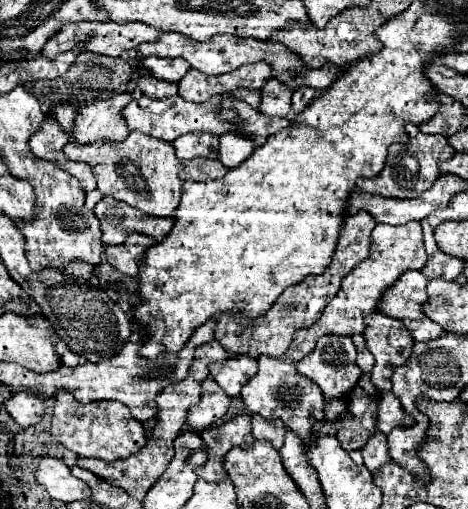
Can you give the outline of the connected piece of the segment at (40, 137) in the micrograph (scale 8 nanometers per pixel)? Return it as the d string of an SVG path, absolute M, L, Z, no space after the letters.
M45 119L41 123L41 129L37 133L33 133L33 137L29 139L29 147L31 151L47 161L59 159L63 157L63 145L65 145L67 137L63 133L63 129L59 129L59 125L53 119Z

